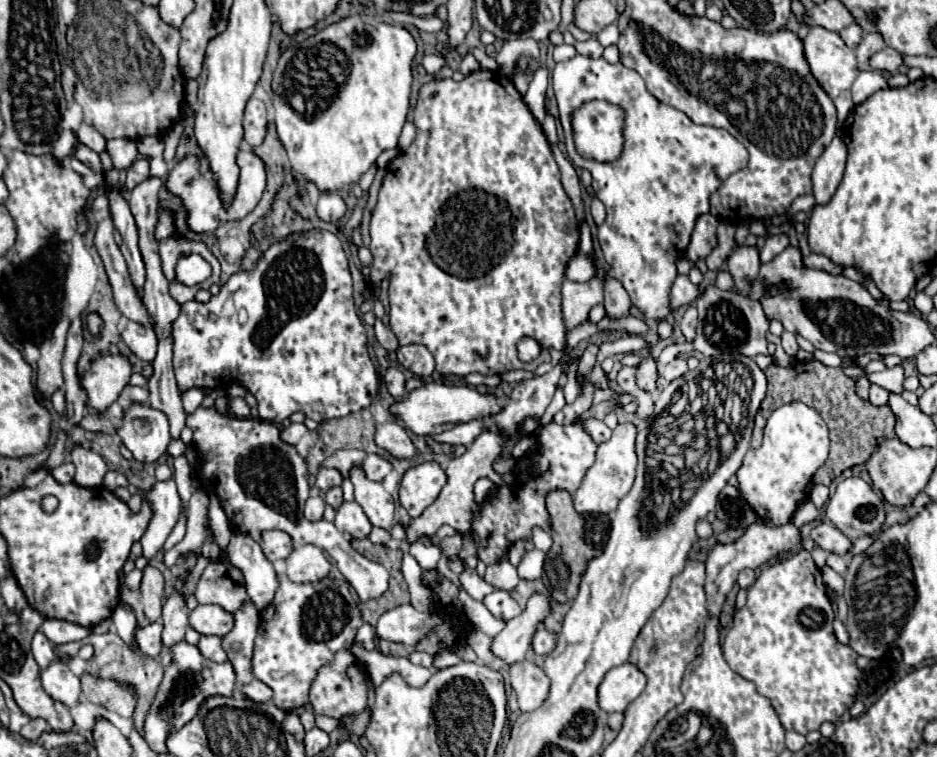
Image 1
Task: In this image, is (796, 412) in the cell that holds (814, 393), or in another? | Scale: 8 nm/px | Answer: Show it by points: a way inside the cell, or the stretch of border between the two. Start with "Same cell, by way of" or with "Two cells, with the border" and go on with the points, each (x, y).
Two cells, with the border (769, 417), (775, 409), (791, 403), (791, 401), (800, 401), (818, 411), (819, 415), (825, 420), (825, 423)

